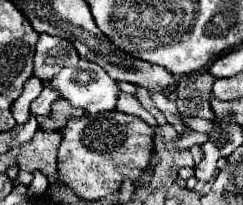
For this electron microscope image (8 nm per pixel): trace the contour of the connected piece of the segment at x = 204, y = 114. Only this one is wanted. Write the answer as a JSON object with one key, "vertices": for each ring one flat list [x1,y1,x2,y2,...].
{"vertices":[[209,71,199,73,195,77,195,81,193,81,193,77,183,77,175,89,179,113,191,115,191,117,201,117,201,119,213,119,215,113,209,103,213,81,215,81,215,77]]}

